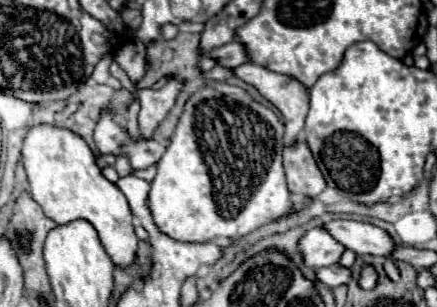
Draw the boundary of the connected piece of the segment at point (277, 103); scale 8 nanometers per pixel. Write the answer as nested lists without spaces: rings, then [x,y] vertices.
[[[256,63],[240,65],[234,69],[234,73],[242,81],[254,85],[262,93],[262,97],[266,97],[282,113],[282,119],[286,125],[284,143],[292,145],[304,127],[310,89],[288,75],[274,73]]]

